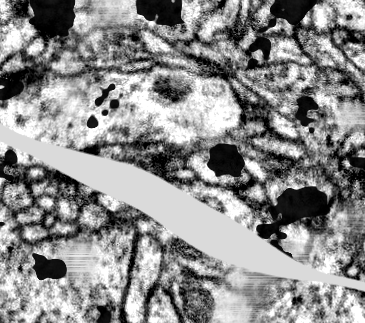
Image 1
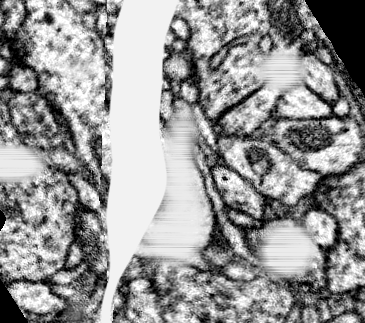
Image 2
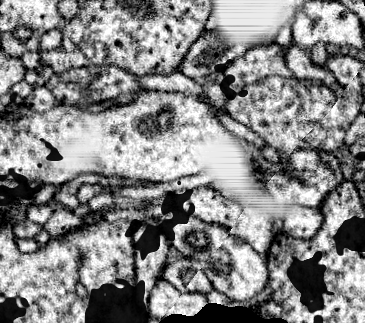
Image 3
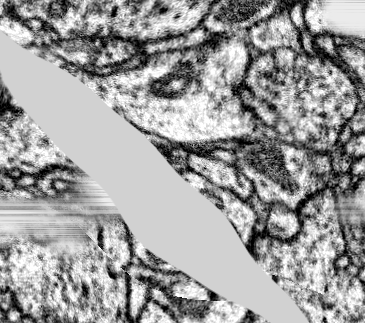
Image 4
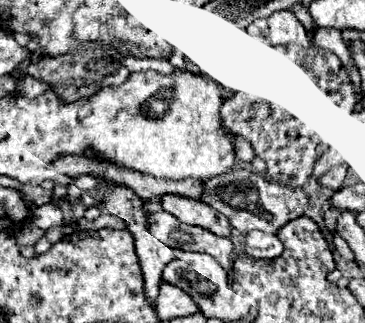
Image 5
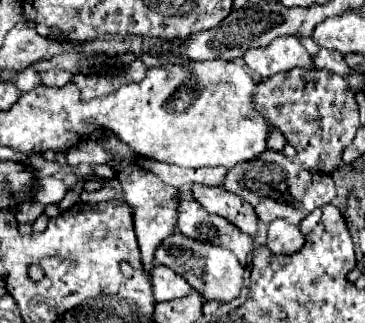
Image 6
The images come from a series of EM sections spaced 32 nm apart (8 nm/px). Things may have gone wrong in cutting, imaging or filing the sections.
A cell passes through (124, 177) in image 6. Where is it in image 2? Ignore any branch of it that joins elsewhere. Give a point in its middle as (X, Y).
(242, 119)

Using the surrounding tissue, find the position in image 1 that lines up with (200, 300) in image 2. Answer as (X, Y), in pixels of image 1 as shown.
(293, 89)

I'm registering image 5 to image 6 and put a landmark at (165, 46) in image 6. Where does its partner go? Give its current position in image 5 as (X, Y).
(145, 49)

